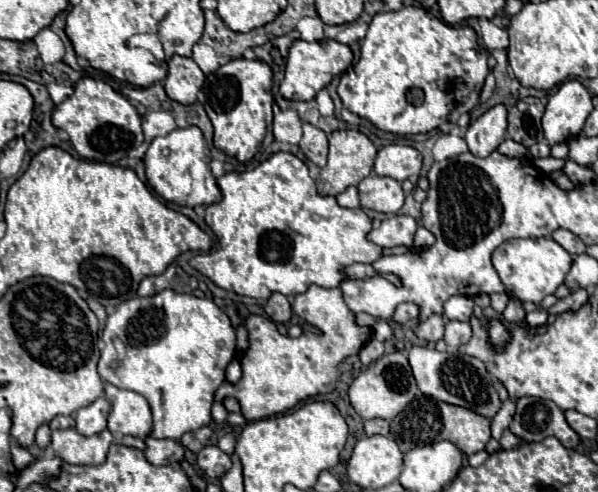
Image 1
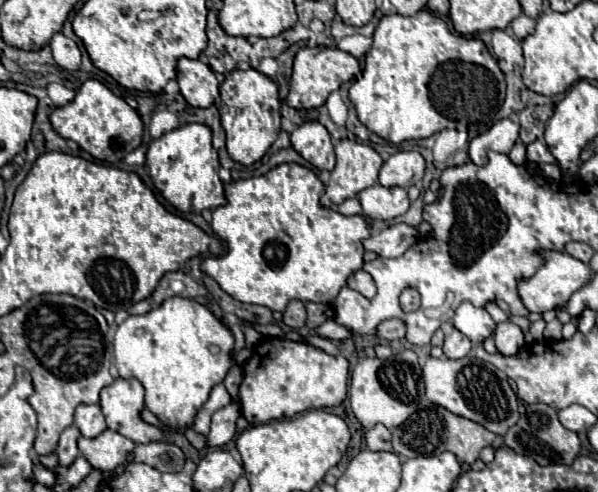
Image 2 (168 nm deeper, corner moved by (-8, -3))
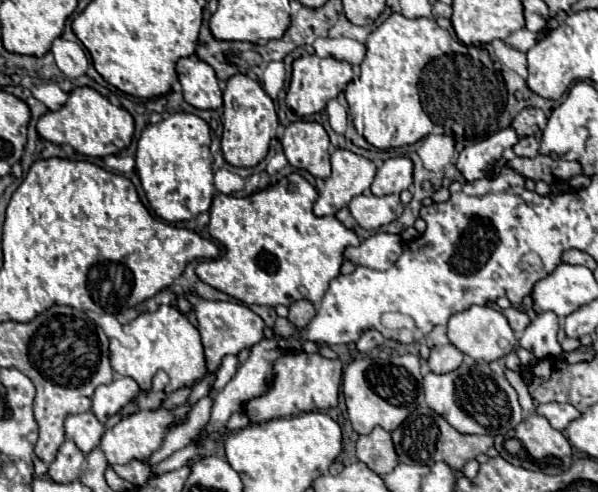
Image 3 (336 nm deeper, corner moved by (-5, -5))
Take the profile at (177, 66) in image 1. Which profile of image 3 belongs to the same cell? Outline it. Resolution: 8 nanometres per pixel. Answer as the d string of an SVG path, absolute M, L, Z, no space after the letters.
M185 57L177 61L177 75L183 87L183 97L197 109L217 109L223 105L221 89L213 67L197 57Z

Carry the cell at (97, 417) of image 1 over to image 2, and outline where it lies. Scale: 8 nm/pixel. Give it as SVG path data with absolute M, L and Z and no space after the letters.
M78 405L74 411L74 425L80 429L82 437L88 439L106 431L106 421L100 405Z

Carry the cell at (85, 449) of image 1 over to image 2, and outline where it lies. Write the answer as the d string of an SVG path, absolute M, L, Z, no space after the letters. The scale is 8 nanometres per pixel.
M106 429L94 439L80 437L78 447L82 455L90 461L90 465L98 471L114 471L118 465L126 463L130 451L136 447L136 443L118 431Z

